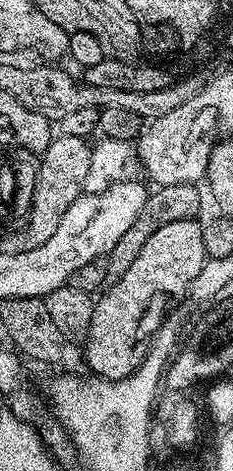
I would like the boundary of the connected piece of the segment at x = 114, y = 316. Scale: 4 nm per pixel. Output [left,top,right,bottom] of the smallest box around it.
[82,219,208,380]

